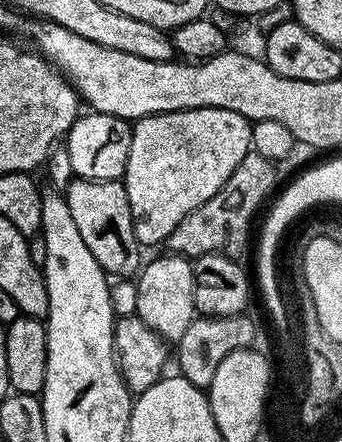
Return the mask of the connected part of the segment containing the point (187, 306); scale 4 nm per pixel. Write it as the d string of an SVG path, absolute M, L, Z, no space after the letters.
M183 255L167 256L156 257L139 270L134 281L137 289L135 316L140 317L142 323L163 337L165 342L175 343L182 339L182 335L186 335L186 327L190 327L190 323L198 316L194 303L196 274L189 258Z

